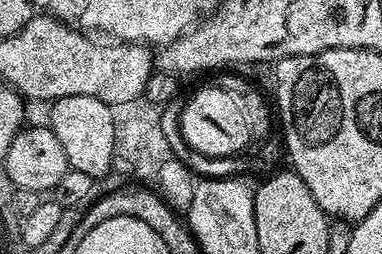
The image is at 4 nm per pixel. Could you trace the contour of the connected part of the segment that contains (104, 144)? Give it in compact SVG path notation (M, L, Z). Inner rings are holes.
M72 95L52 100L47 126L59 137L59 145L63 145L63 153L67 153L67 161L72 170L87 173L95 181L114 170L113 159L117 155L115 145L115 121L113 108L108 103L99 101L99 97L83 97Z

